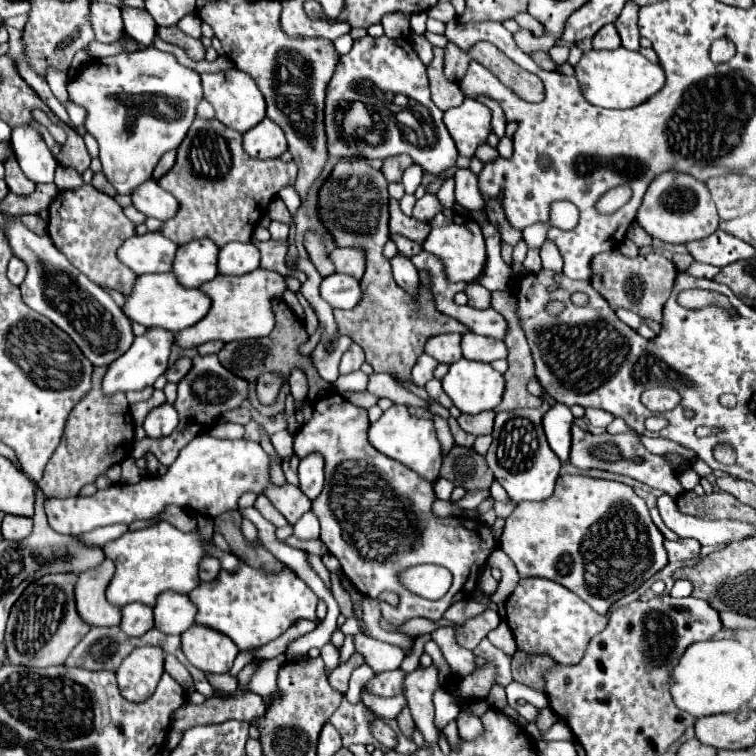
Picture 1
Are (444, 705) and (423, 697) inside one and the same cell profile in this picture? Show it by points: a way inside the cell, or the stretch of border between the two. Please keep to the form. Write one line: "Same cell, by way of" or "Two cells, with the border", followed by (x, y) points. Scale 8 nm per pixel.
Two cells, with the border (441, 732), (440, 729), (438, 729), (436, 727), (436, 724), (434, 723), (435, 707), (433, 704), (433, 696), (435, 695), (435, 692), (442, 687)

